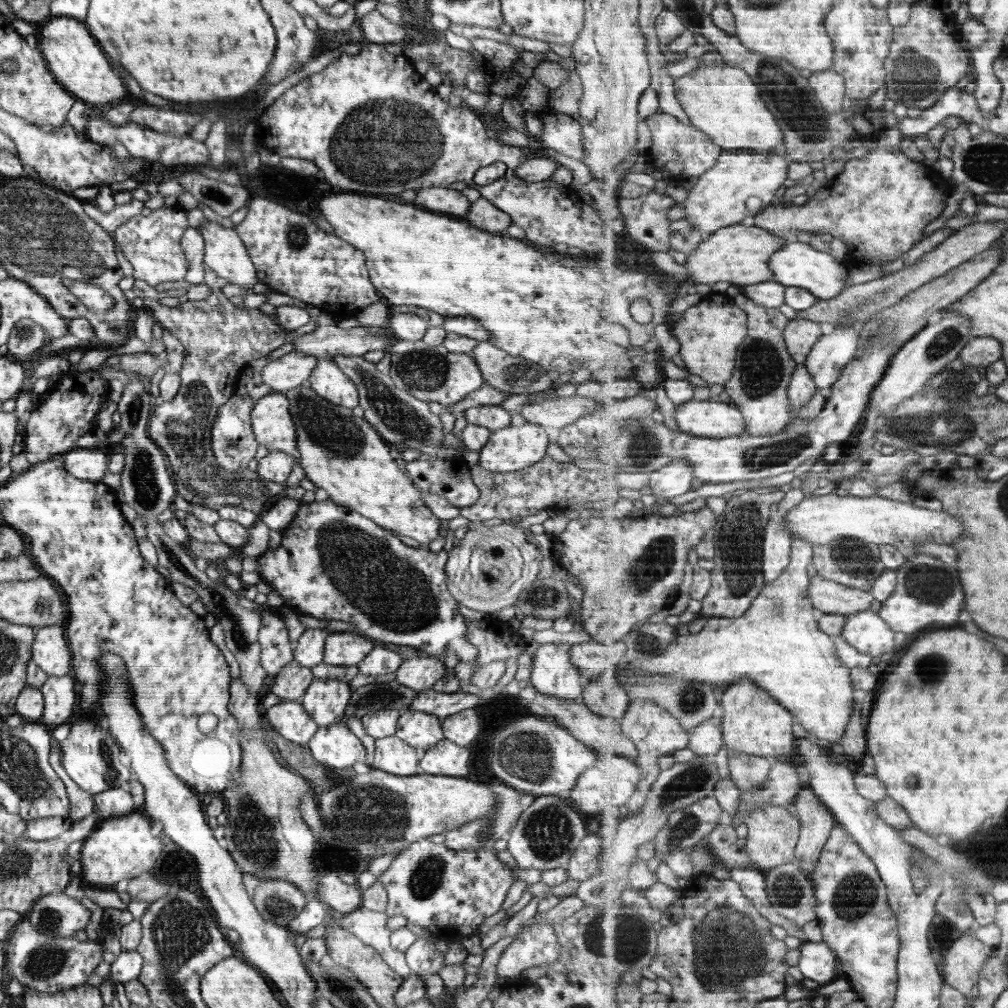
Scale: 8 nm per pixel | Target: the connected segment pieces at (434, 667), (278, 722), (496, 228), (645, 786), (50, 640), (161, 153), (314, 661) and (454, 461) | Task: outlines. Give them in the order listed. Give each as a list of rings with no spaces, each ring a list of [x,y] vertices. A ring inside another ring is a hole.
[[[414,657],[398,667],[395,682],[418,693],[432,689],[433,684],[448,672],[444,662],[436,657]]]
[[[281,701],[270,707],[264,721],[266,727],[272,726],[274,732],[299,745],[308,746],[309,740],[319,729],[300,701]]]
[[[480,197],[475,202],[471,202],[464,219],[490,234],[506,234],[506,229],[512,224],[511,216],[488,202],[486,197]]]
[[[649,698],[634,699],[628,714],[621,719],[621,723],[625,733],[637,743],[641,762],[646,767],[645,778],[640,784],[641,798],[639,800],[641,800],[651,793],[653,786],[659,780],[660,762],[658,762],[658,758],[672,755],[676,750],[682,750],[682,748],[689,748],[693,733],[670,710]]]
[[[60,625],[40,627],[36,632],[31,658],[49,677],[70,672],[71,650],[64,633]]]
[[[89,116],[86,121],[86,128],[87,137],[96,144],[111,148],[116,142],[121,142],[121,144],[126,147],[131,157],[159,162],[165,167],[177,169],[189,166],[205,166],[205,163],[209,162],[210,152],[204,142],[197,141],[189,135],[167,135],[136,124],[114,127],[110,125],[108,121]]]
[[[308,628],[300,636],[296,650],[293,651],[293,658],[302,666],[312,668],[320,664],[324,658],[324,648],[326,638],[330,631],[320,628]]]
[[[421,453],[418,459],[408,461],[406,468],[422,494],[438,494],[451,506],[470,507],[480,497],[463,457],[441,458]]]

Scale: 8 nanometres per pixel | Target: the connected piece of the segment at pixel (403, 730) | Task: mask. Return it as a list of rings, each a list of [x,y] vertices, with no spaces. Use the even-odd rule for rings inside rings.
[[[405,708],[399,716],[395,735],[423,753],[444,740],[441,721],[436,715]]]

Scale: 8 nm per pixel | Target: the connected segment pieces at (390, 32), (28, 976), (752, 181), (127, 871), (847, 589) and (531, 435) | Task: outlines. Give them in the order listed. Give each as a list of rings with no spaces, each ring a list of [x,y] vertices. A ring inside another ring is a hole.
[[[373,14],[361,20],[363,40],[367,43],[397,44],[406,36],[405,24],[394,24],[387,19]]]
[[[27,919],[21,920],[6,940],[6,975],[16,979],[24,988],[54,994],[85,985],[90,974],[102,962],[101,941],[80,941],[76,937],[55,937],[37,931]]]
[[[744,150],[727,151],[712,170],[700,177],[691,196],[684,202],[687,219],[708,235],[726,227],[752,222],[760,211],[754,214],[748,200],[757,196],[764,200],[765,205],[779,202],[778,190],[786,186],[786,180],[790,178],[790,163],[790,159],[779,152],[764,155]]]
[[[133,812],[102,821],[83,841],[79,855],[82,881],[94,886],[113,887],[124,878],[133,879],[150,870],[156,858],[162,856],[162,842],[158,836],[152,835],[151,824],[148,816]]]
[[[820,574],[813,578],[810,594],[819,613],[849,616],[869,611],[877,599],[872,591],[826,579]]]
[[[515,422],[491,433],[488,442],[480,449],[479,465],[494,472],[516,472],[540,462],[547,454],[548,443],[548,435],[542,425]]]

